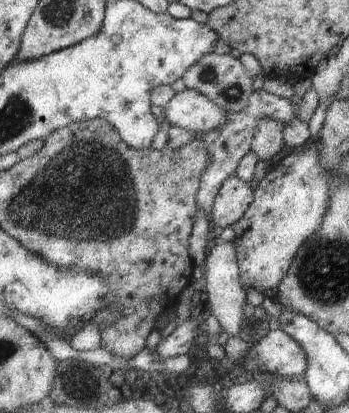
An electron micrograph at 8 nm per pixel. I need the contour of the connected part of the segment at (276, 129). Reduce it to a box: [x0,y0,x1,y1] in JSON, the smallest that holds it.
[252,118,287,161]

